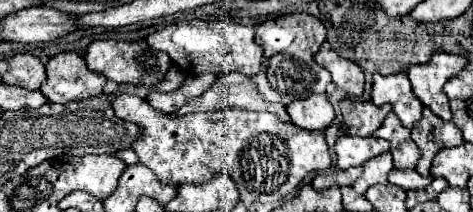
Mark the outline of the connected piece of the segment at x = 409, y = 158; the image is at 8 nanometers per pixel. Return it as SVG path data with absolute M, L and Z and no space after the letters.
M390 113L382 127L374 131L374 137L382 137L390 141L390 153L394 157L394 167L396 169L414 169L416 161L420 159L420 151L416 143L410 137L410 129L400 123L400 119Z

